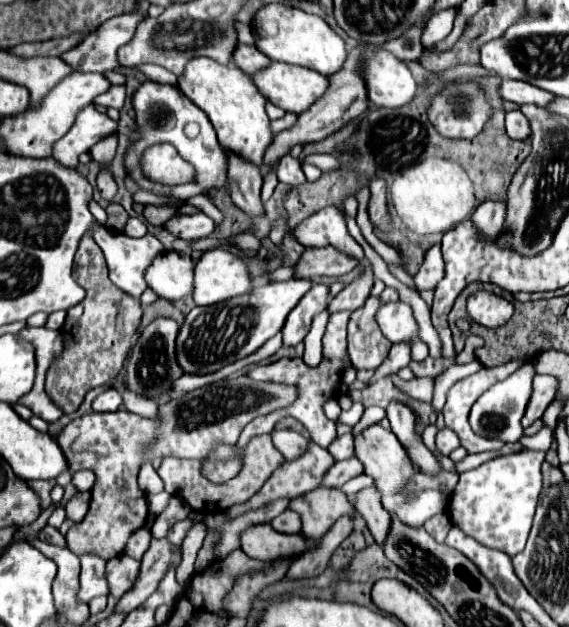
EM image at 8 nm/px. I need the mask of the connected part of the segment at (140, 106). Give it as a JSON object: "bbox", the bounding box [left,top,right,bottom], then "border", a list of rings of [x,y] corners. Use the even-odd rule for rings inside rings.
{"bbox":[122,81,226,201],"border":[[[144,81],[136,89],[136,93],[132,95],[132,107],[136,111],[136,129],[140,133],[140,139],[134,141],[126,149],[122,163],[124,163],[126,173],[130,177],[134,177],[136,183],[144,185],[144,181],[146,181],[140,171],[142,151],[150,145],[156,145],[156,143],[172,143],[178,149],[178,153],[196,167],[196,183],[186,183],[180,187],[164,187],[160,183],[152,183],[148,187],[150,193],[168,195],[168,197],[186,201],[194,195],[200,195],[206,189],[226,185],[226,155],[216,139],[214,127],[212,127],[208,115],[202,109],[198,109],[192,101],[188,101],[188,97],[178,87],[162,85],[162,83],[154,83],[154,81]]]}

